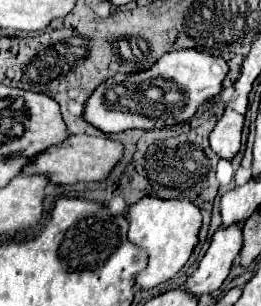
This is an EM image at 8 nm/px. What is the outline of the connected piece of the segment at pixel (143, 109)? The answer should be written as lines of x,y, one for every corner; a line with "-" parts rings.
186,48
168,52
152,68
136,74
116,74
102,82
94,96
86,102
86,122
100,128
102,132
124,132
130,128
166,128
186,122
196,114
200,106
210,102
222,92
222,80
228,74
228,64
220,56

